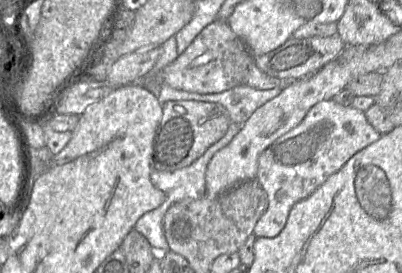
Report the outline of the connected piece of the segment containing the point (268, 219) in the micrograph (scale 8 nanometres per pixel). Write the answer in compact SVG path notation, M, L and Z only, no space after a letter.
M333 99L314 105L298 126L278 138L259 156L256 178L267 194L268 207L254 227L256 237L277 236L285 227L290 210L297 202L310 196L354 154L376 142L381 136L368 122L365 112L353 106L342 106Z

